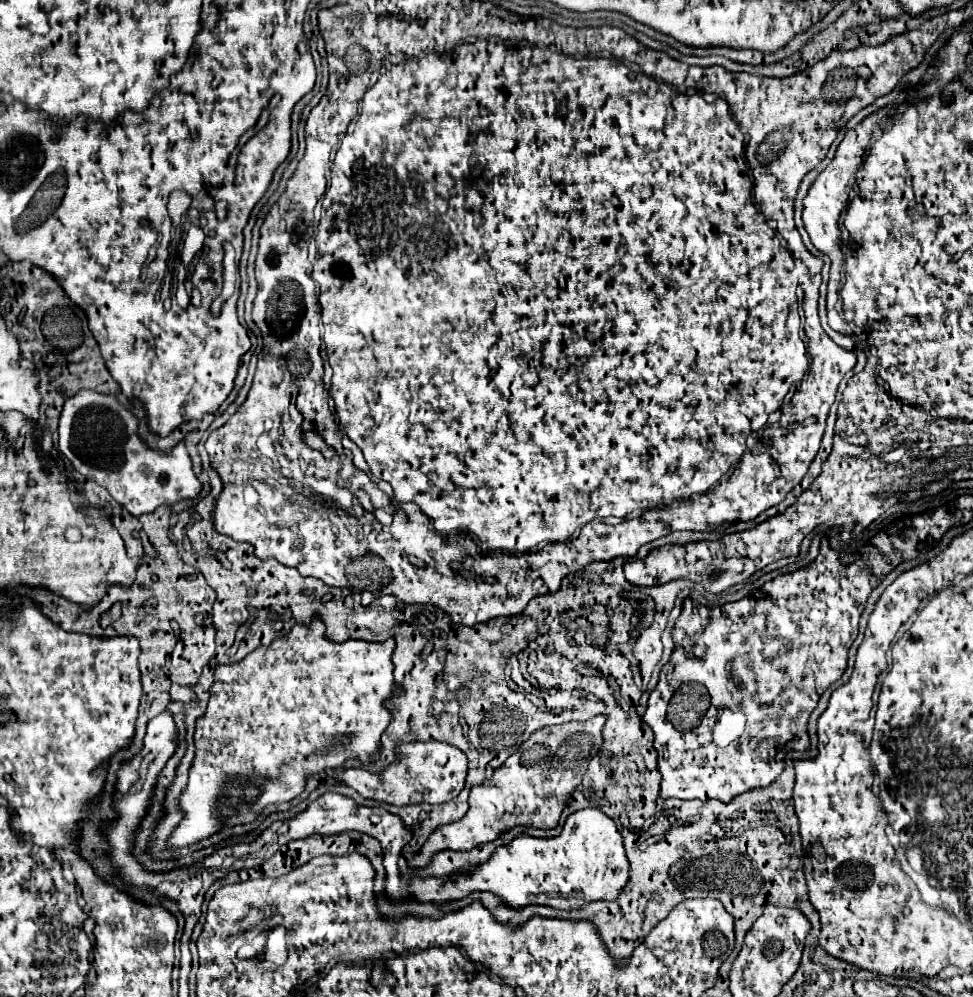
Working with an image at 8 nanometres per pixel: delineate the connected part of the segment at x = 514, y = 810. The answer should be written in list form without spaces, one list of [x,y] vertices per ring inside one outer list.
[[[596,715],[588,721],[568,721],[534,731],[522,749],[510,755],[506,763],[494,771],[490,781],[472,787],[474,795],[470,795],[468,813],[460,821],[444,825],[432,833],[410,865],[428,865],[430,857],[440,849],[472,849],[480,843],[494,841],[502,831],[514,825],[534,825],[542,829],[556,827],[568,795],[582,783],[588,761],[602,747],[602,727],[606,719],[606,715]]]

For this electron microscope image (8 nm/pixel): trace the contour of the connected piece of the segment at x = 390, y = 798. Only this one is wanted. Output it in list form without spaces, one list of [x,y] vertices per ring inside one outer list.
[[[426,741],[426,743],[406,743],[398,747],[400,759],[390,763],[388,769],[380,773],[368,773],[366,769],[354,767],[336,775],[338,781],[354,787],[362,797],[386,801],[392,805],[408,805],[408,803],[446,803],[454,799],[466,781],[468,759],[466,755],[448,743]]]

